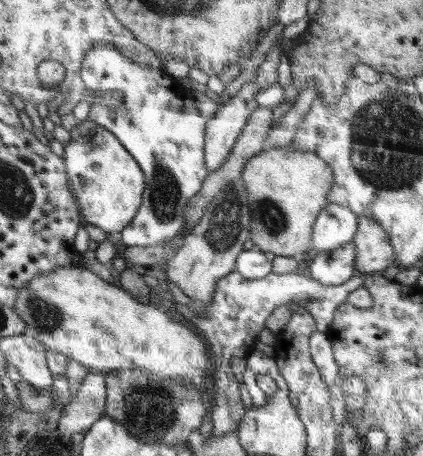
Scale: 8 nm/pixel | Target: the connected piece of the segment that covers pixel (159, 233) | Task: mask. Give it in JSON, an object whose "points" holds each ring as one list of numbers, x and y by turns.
{"points":[[103,44,93,48,93,50,91,50,91,52,86,55,86,58,83,59,81,76,93,97,96,97,99,94,102,94,105,97,113,91,123,92,124,101,121,106,117,106,115,108,111,108,105,104,105,100,93,98,92,106,90,107,90,112,88,114,88,119,99,124,101,127,105,127,109,131,114,132,114,135,117,136,119,143,122,143,123,147,126,147,126,150,129,151,130,154,137,160,137,163,139,164,139,167,145,176,143,205,141,209,138,210,138,213,135,214,135,217,133,221,130,222,130,225,119,233,119,240,121,241,122,247,164,246,165,244,170,244,170,241,176,235,179,235,182,232,182,229,186,226,185,209,187,205,189,205,190,201,199,193,199,190,202,189,203,179,206,179,207,174,210,173,207,171,206,163,203,163,203,135,206,135,206,119,203,119,203,116,199,115,199,111,197,111,197,107,195,107,195,101,191,103,191,101,187,101,187,97,185,97,185,107,183,107,183,85,181,85,181,81,177,81,175,76,169,77,168,73,163,73,161,70,143,67,141,64,134,63,133,60,129,60,126,56,123,56,121,52,113,47,113,45]]}

